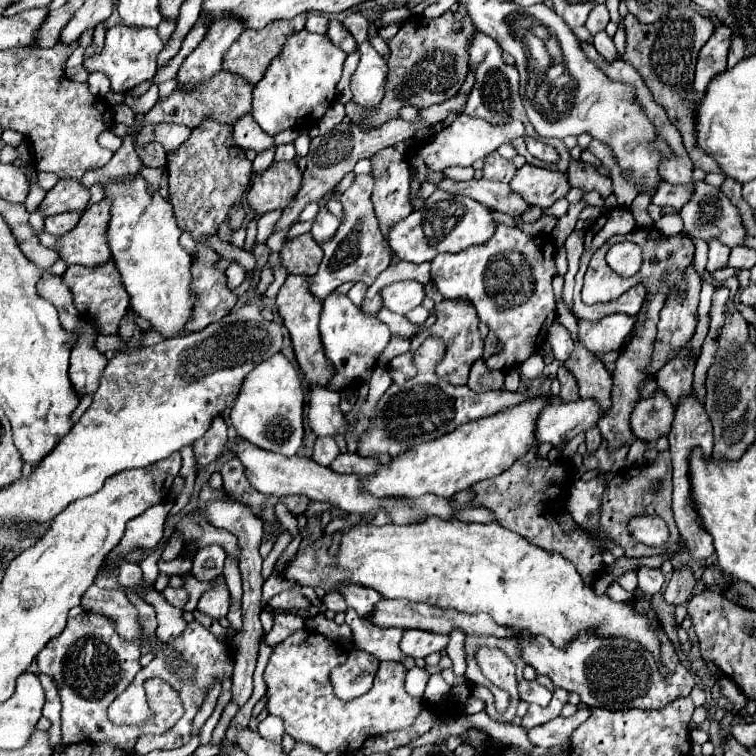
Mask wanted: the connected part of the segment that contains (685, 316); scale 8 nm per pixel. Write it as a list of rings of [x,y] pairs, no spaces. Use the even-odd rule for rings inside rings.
[[[691,266],[691,270],[687,270],[687,298],[669,298],[665,302],[665,308],[661,310],[651,364],[645,370],[649,376],[653,376],[671,358],[675,358],[675,354],[679,354],[689,338],[695,334],[695,310],[699,304],[699,290],[701,278]]]

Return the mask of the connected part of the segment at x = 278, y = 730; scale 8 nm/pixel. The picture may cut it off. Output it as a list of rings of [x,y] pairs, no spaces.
[[[267,716],[265,720],[259,722],[259,732],[263,734],[263,738],[271,740],[271,742],[281,742],[283,738],[283,720],[279,716]]]

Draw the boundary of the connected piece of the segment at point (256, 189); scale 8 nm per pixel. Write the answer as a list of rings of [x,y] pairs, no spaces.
[[[273,162],[263,174],[253,176],[247,194],[249,206],[257,216],[271,210],[285,210],[301,188],[303,174],[293,162]]]

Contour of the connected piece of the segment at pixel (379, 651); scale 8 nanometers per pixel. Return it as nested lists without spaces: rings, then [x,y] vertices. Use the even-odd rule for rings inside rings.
[[[349,624],[353,628],[355,646],[373,654],[379,660],[395,660],[401,662],[405,654],[399,650],[401,628],[381,628],[375,624]]]

